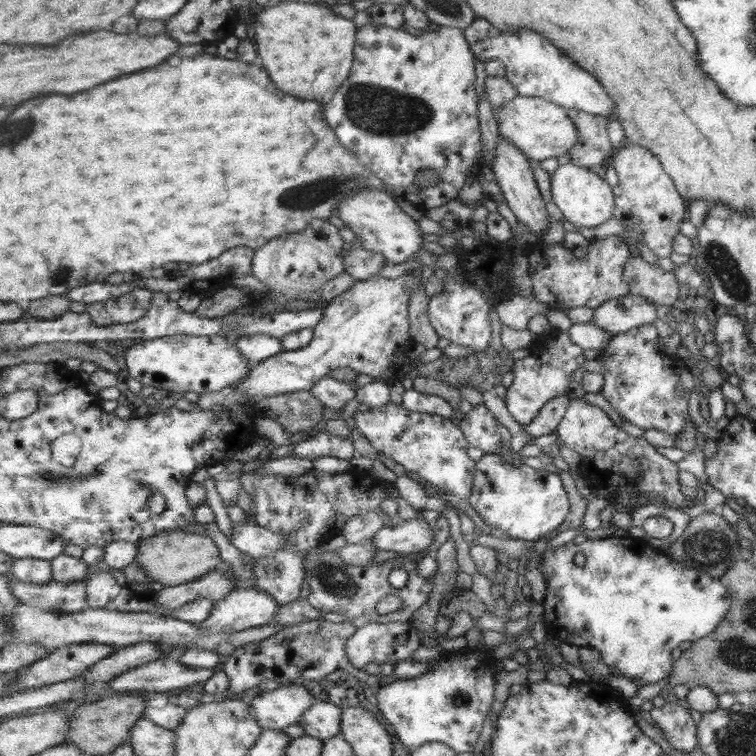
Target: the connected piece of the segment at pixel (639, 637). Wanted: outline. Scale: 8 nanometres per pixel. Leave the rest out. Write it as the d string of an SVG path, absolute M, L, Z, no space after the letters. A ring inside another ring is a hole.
M608 536L605 539L587 539L581 546L575 546L572 542L567 542L553 551L543 552L537 564L546 582L546 592L542 602L544 611L541 618L544 621L544 626L546 626L546 632L553 638L567 644L573 644L577 647L585 645L595 648L599 652L601 660L607 666L613 668L614 674L627 677L638 684L638 686L651 684L667 677L673 664L673 659L670 657L671 650L677 648L678 644L685 642L685 640L695 641L707 636L717 626L718 622L724 618L730 607L729 592L725 590L725 587L719 582L717 577L711 577L697 569L687 567L673 560L666 553L653 549L653 547L645 544L642 540L637 540L631 536ZM579 548L583 550L583 556L585 556L583 566L576 566L573 563L573 556L577 554Z

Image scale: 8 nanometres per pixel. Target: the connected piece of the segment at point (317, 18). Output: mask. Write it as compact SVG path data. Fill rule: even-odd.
M281 1L258 14L251 36L260 56L258 62L263 60L281 90L305 100L323 100L327 92L336 92L352 74L358 30L354 20L339 16L328 5Z

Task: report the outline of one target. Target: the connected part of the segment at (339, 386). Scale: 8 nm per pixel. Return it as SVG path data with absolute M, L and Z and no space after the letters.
M327 376L323 380L319 380L317 384L313 384L310 390L315 397L326 407L331 410L341 412L343 408L351 402L357 400L358 390L352 387L344 380L336 380Z

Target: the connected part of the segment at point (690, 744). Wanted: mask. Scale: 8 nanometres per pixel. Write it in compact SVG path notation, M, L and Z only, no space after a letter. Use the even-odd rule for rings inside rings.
M677 700L649 710L653 720L652 726L656 727L657 731L660 730L672 749L685 753L697 748L696 724L689 715L688 709L683 702Z

